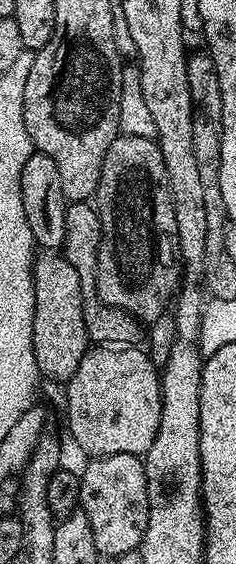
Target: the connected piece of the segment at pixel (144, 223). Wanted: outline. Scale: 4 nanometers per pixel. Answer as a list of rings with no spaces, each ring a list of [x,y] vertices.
[[[119,135],[107,147],[95,208],[101,220],[101,249],[97,253],[99,299],[127,311],[142,323],[152,323],[167,313],[179,289],[175,211],[163,155],[154,138]]]

